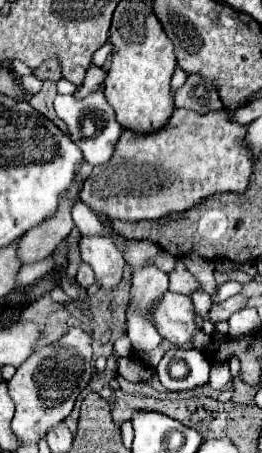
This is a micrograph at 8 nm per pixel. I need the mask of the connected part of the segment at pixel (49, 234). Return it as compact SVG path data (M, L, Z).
M76 188L66 194L66 200L62 200L62 208L58 208L58 216L54 216L54 220L32 228L18 240L18 258L22 266L40 262L50 256L50 252L56 250L56 246L72 232L74 222L70 218L70 200L74 200L74 196Z

